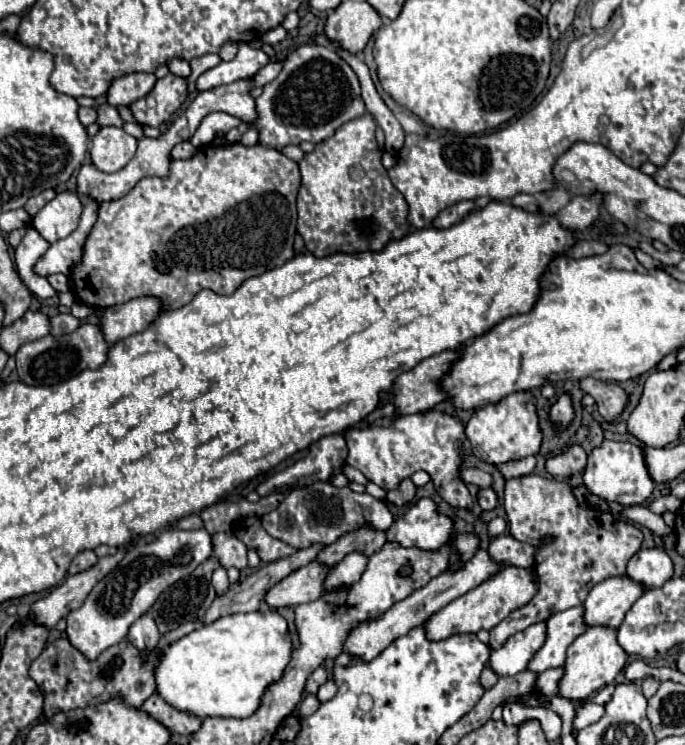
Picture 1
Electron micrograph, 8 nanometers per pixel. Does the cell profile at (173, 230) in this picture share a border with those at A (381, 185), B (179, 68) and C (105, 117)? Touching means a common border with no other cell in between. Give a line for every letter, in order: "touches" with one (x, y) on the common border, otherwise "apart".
A: touches (296, 197)
B: apart
C: apart

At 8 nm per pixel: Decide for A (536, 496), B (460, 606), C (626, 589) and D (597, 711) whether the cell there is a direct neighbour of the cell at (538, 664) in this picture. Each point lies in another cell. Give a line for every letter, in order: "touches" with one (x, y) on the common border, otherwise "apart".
A: touches (564, 609)
B: apart
C: touches (583, 616)
D: apart

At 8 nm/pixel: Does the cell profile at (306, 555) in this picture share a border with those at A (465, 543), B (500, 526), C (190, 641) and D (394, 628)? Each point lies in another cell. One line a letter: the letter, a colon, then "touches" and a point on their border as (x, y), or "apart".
A: apart
B: apart
C: touches (234, 613)
D: apart

